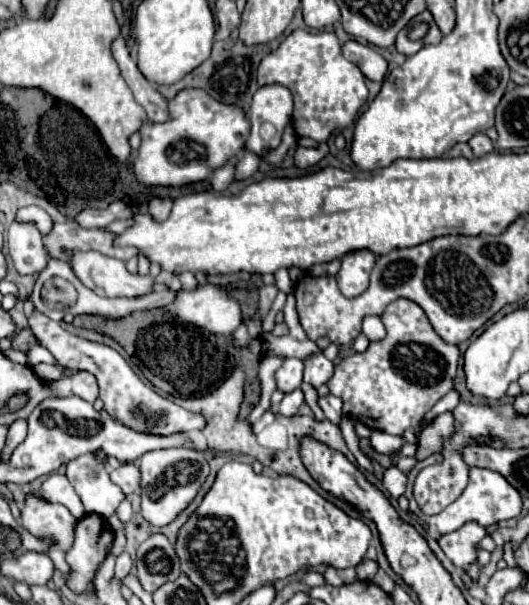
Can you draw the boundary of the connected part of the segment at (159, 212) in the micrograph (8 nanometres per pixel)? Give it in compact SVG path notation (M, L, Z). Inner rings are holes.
M153 197L149 202L149 214L153 220L162 222L166 220L171 212L173 201L168 198Z

